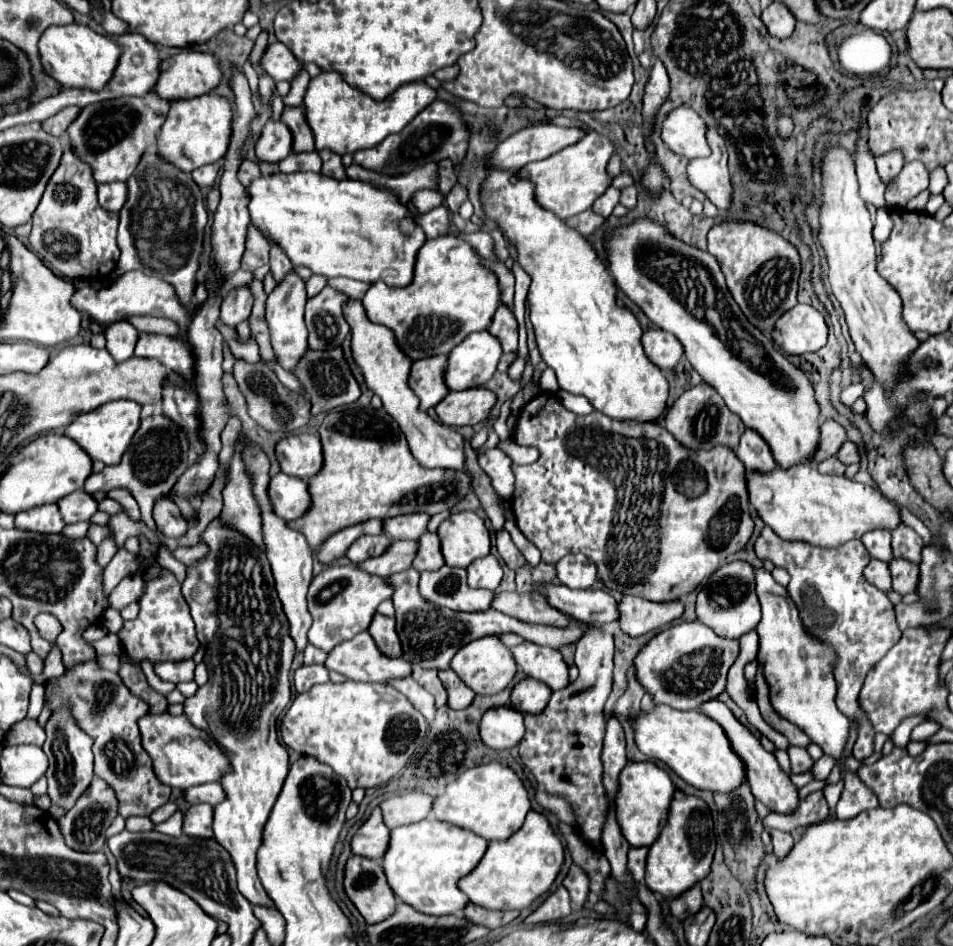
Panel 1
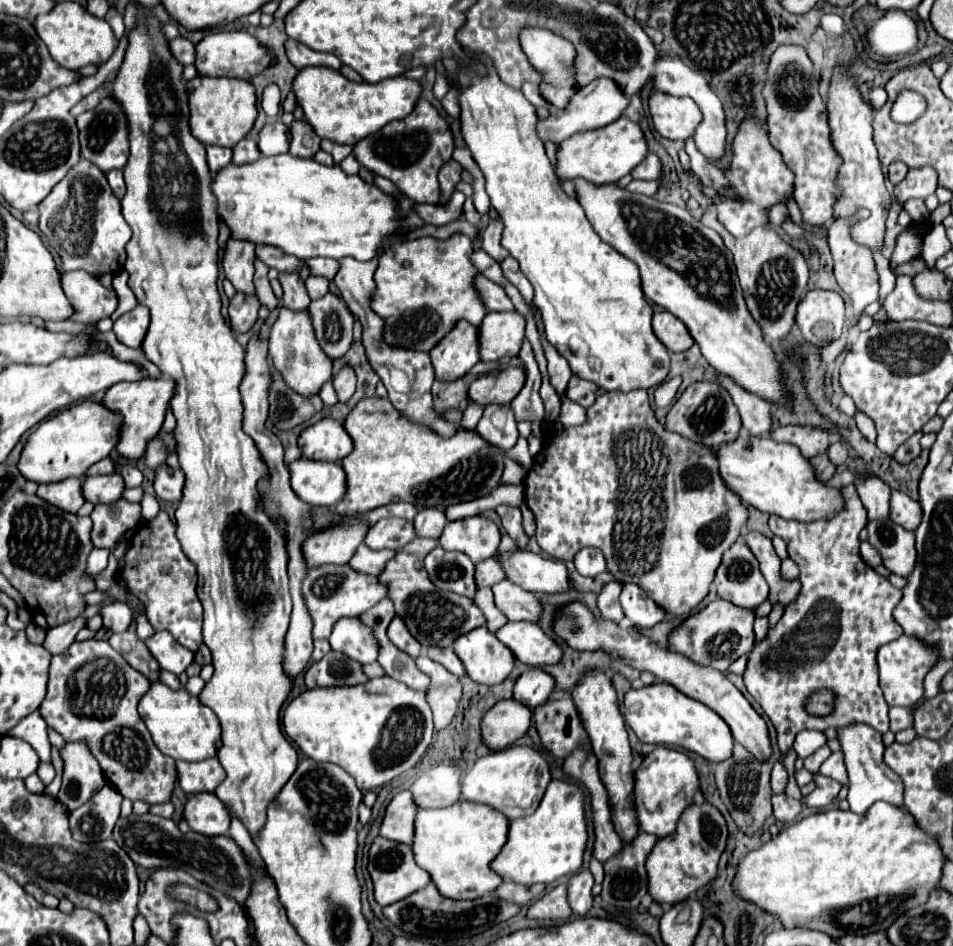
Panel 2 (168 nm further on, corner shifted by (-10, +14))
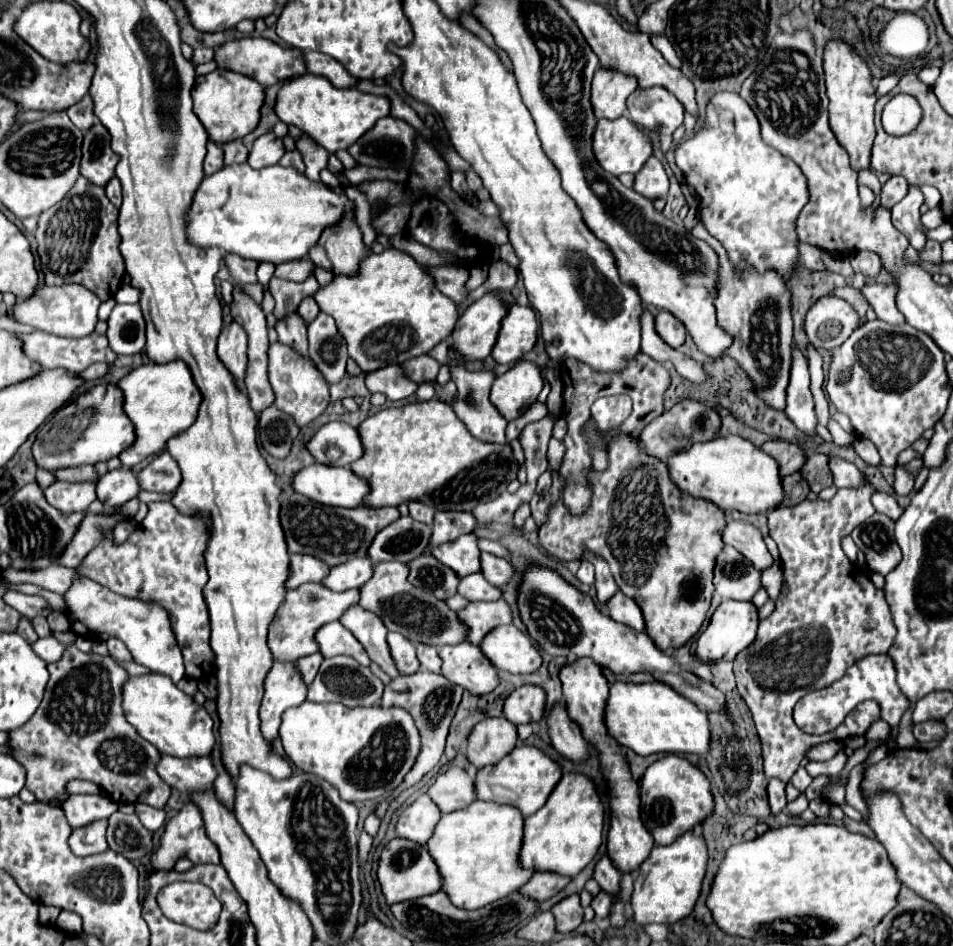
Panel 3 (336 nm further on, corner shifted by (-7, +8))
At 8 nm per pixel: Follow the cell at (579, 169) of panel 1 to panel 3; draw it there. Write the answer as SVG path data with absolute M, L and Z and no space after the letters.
M625 116L617 120L599 120L593 132L593 154L599 160L601 168L613 176L621 176L625 172L637 174L647 158L653 154L651 140Z

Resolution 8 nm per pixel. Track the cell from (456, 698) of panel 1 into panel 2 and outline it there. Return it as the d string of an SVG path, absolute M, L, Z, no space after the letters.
M430 646L430 648L426 650L426 654L428 654L434 662L442 664L446 670L450 670L452 674L456 674L458 678L460 678L460 676L464 676L464 666L462 666L460 658L454 654L454 650L452 650L452 648L438 648L438 646Z

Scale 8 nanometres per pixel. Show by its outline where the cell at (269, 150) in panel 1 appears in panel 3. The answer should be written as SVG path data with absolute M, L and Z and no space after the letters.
M267 132L263 136L259 136L253 142L253 148L249 152L249 160L247 164L253 168L265 168L265 166L273 166L277 164L285 154L285 146L283 140L277 138L273 132Z

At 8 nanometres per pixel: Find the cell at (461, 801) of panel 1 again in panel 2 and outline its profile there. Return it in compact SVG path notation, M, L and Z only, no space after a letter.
M510 746L478 758L476 764L466 770L462 778L462 796L470 802L496 806L496 810L504 812L508 818L522 818L538 808L550 780L550 766L538 750L532 746Z

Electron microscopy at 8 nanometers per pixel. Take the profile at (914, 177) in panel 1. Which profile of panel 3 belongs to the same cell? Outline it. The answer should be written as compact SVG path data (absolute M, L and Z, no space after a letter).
M909 186L907 196L891 208L893 226L899 232L903 232L907 236L909 244L919 252L925 248L925 236L921 234L921 220L919 220L919 216L921 216L919 208L921 208L923 202L925 202L925 198L923 198L921 188Z

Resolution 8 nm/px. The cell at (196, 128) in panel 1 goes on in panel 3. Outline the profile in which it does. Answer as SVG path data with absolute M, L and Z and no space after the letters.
M215 70L205 76L197 76L193 84L193 110L215 144L227 144L229 140L237 140L253 132L259 124L263 98L265 94L259 82L229 70Z

